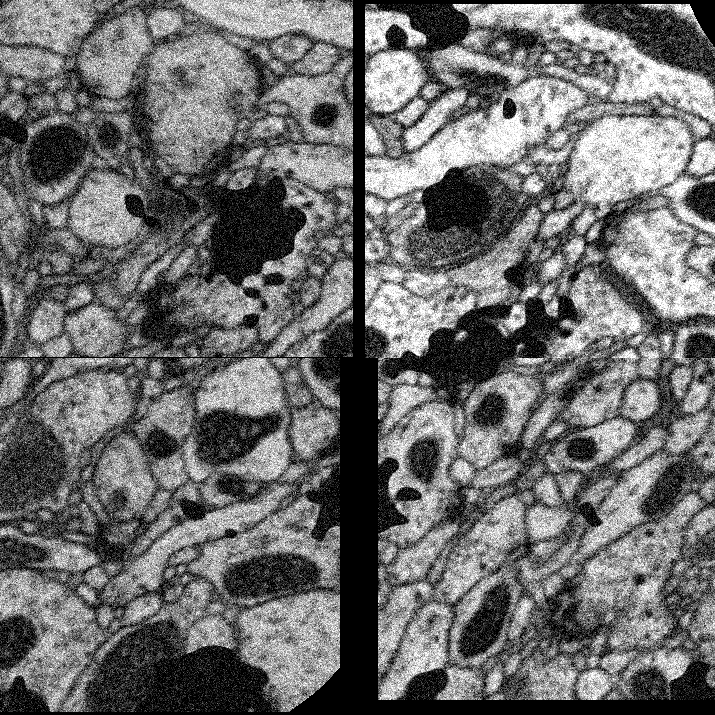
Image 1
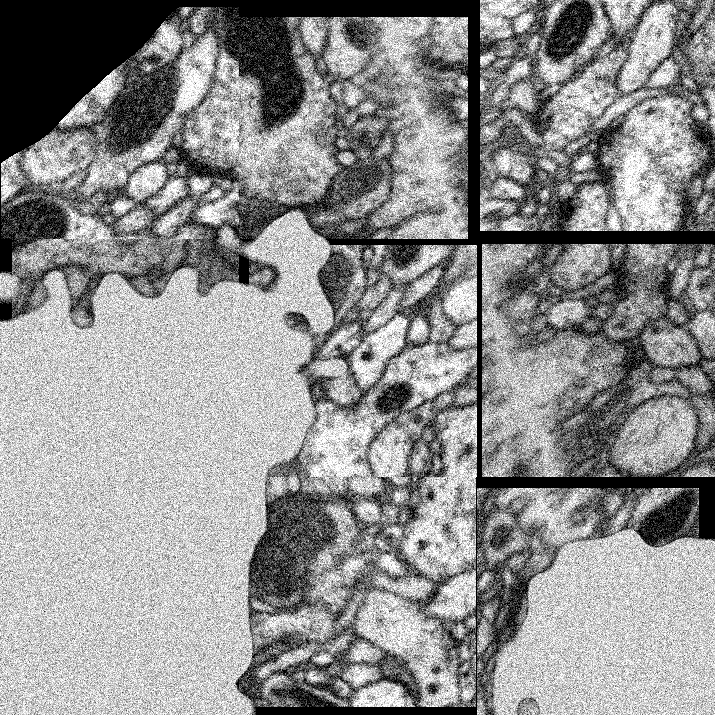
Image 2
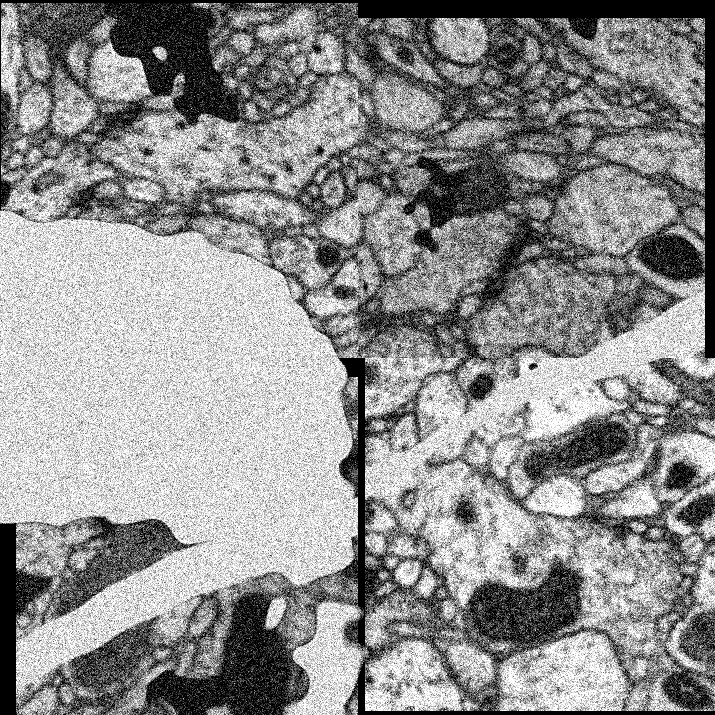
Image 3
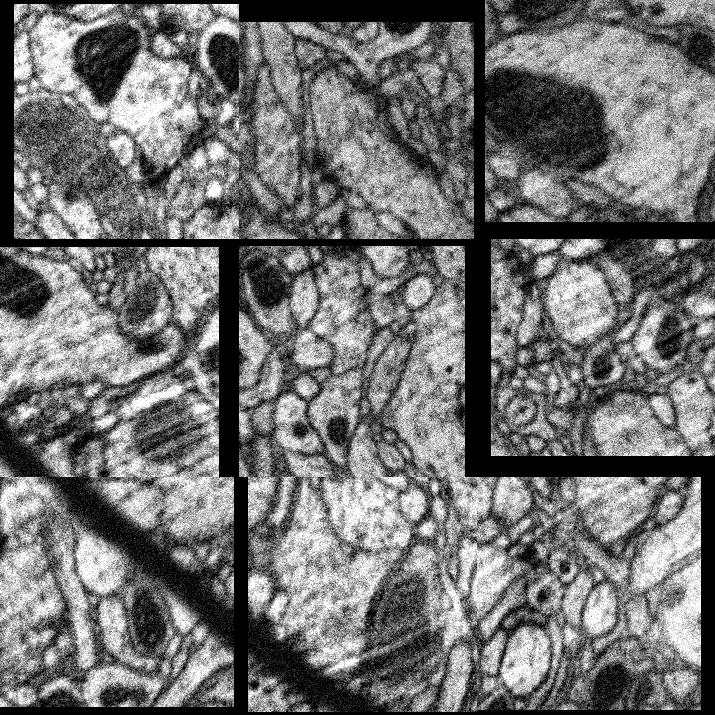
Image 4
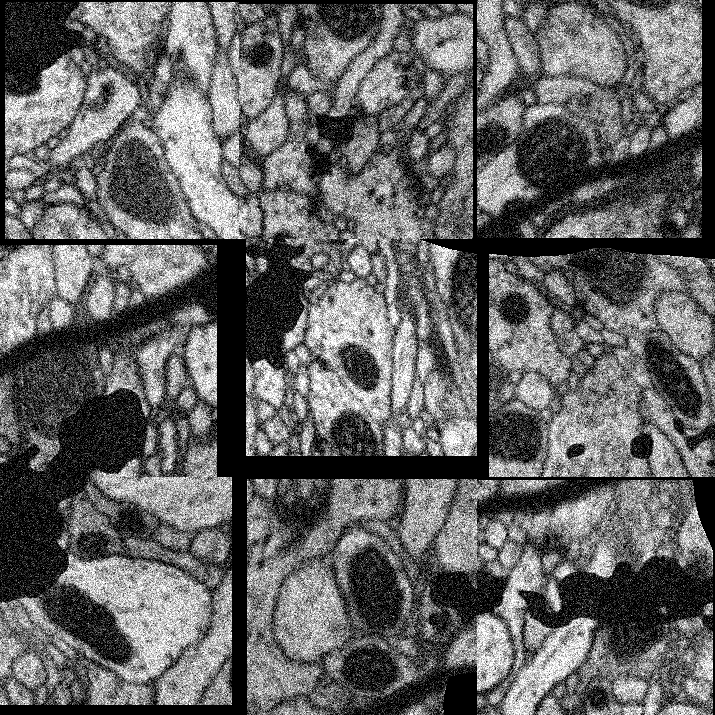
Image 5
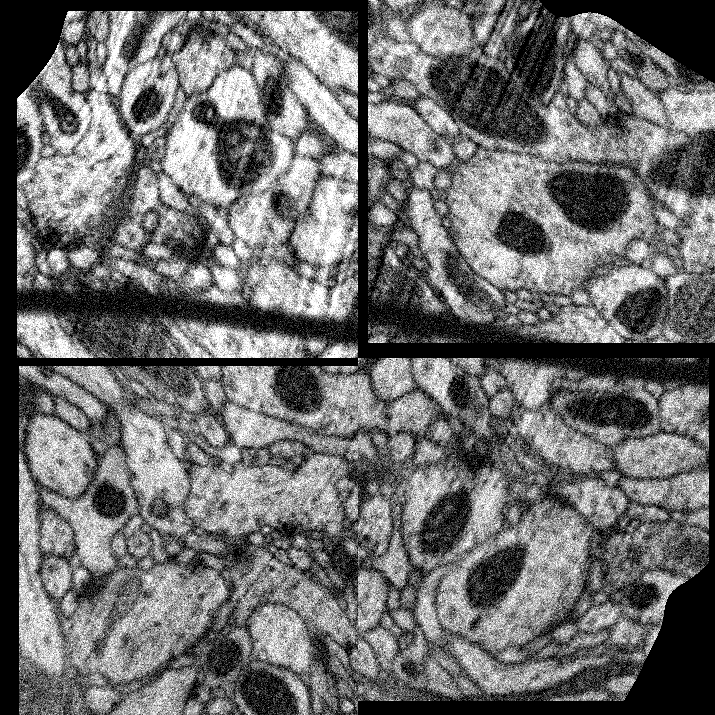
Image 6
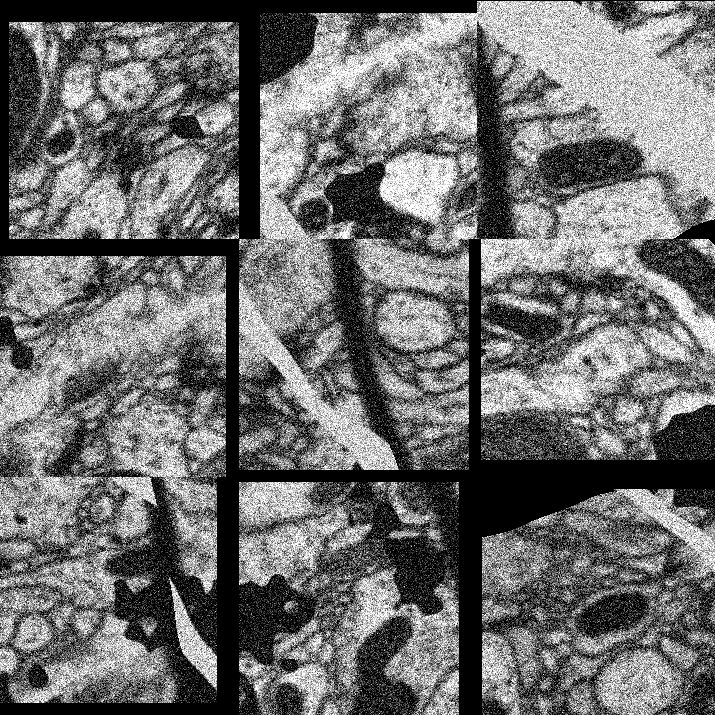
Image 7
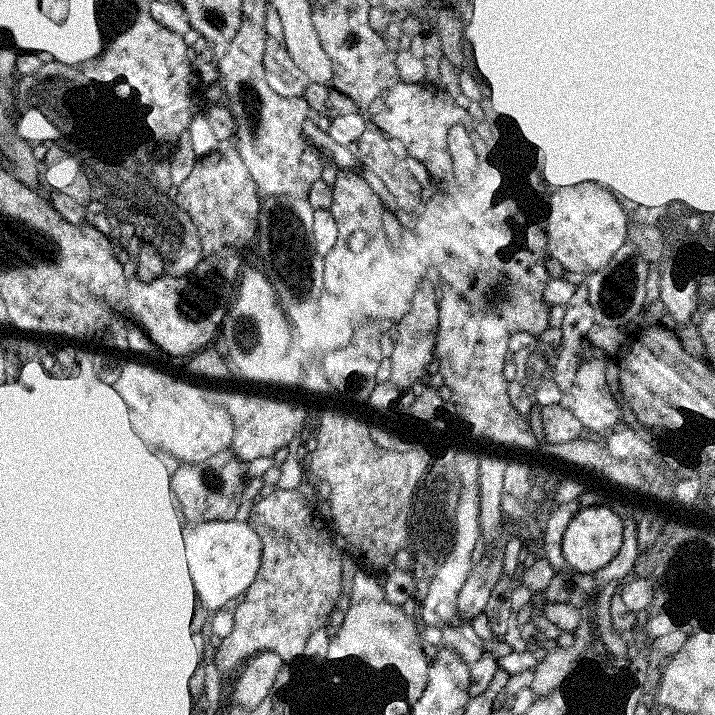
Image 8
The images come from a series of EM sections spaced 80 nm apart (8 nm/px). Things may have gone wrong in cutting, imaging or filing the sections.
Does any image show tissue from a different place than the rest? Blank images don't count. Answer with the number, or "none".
none

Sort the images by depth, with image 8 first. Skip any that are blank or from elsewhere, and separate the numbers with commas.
8, 3, 4, 2, 7, 1, 6, 5

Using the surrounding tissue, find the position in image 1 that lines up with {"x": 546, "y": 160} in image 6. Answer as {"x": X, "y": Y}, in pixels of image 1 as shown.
{"x": 61, "y": 700}

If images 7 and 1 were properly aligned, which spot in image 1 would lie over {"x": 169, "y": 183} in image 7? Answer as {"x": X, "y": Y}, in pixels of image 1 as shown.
{"x": 500, "y": 403}

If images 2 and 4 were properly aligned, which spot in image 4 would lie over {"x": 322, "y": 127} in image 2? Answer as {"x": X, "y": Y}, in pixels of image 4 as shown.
{"x": 81, "y": 298}

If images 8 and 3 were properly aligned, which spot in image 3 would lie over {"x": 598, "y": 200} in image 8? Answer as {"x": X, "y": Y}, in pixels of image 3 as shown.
{"x": 97, "y": 66}

